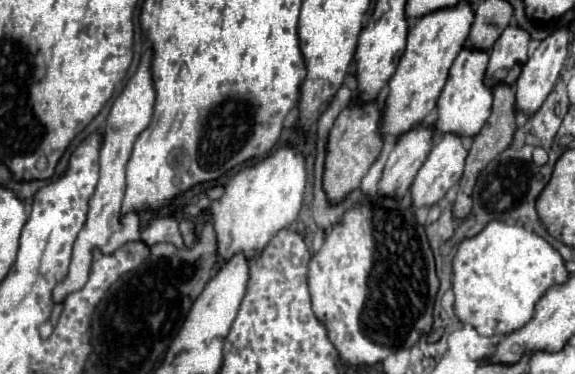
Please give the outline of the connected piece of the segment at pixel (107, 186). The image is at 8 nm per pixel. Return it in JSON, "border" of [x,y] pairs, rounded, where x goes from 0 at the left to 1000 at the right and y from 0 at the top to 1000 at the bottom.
{"border":[[[257,134],[250,144],[237,198],[226,209],[216,246],[202,262],[202,273],[195,278],[195,294],[184,316],[181,369],[177,369],[177,396],[174,396],[174,481],[170,481],[167,508],[163,508],[163,519],[153,540],[150,599],[146,599],[146,610],[139,615],[139,626],[129,647],[129,674],[125,674],[125,701],[122,701],[122,717],[118,717],[118,738],[90,781],[94,824],[90,824],[87,850],[70,872],[73,909],[80,909],[90,893],[94,866],[101,866],[101,850],[108,840],[115,791],[146,770],[146,759],[157,738],[160,701],[163,701],[163,668],[174,668],[177,679],[195,679],[212,652],[230,647],[230,642],[243,642],[240,572],[230,567],[230,572],[219,572],[212,583],[209,578],[209,551],[212,551],[212,529],[216,529],[216,508],[219,508],[219,476],[216,476],[219,433],[226,422],[230,385],[233,385],[237,364],[261,332],[264,294],[268,294],[268,230],[264,230],[264,203],[261,203],[261,134]]]}

